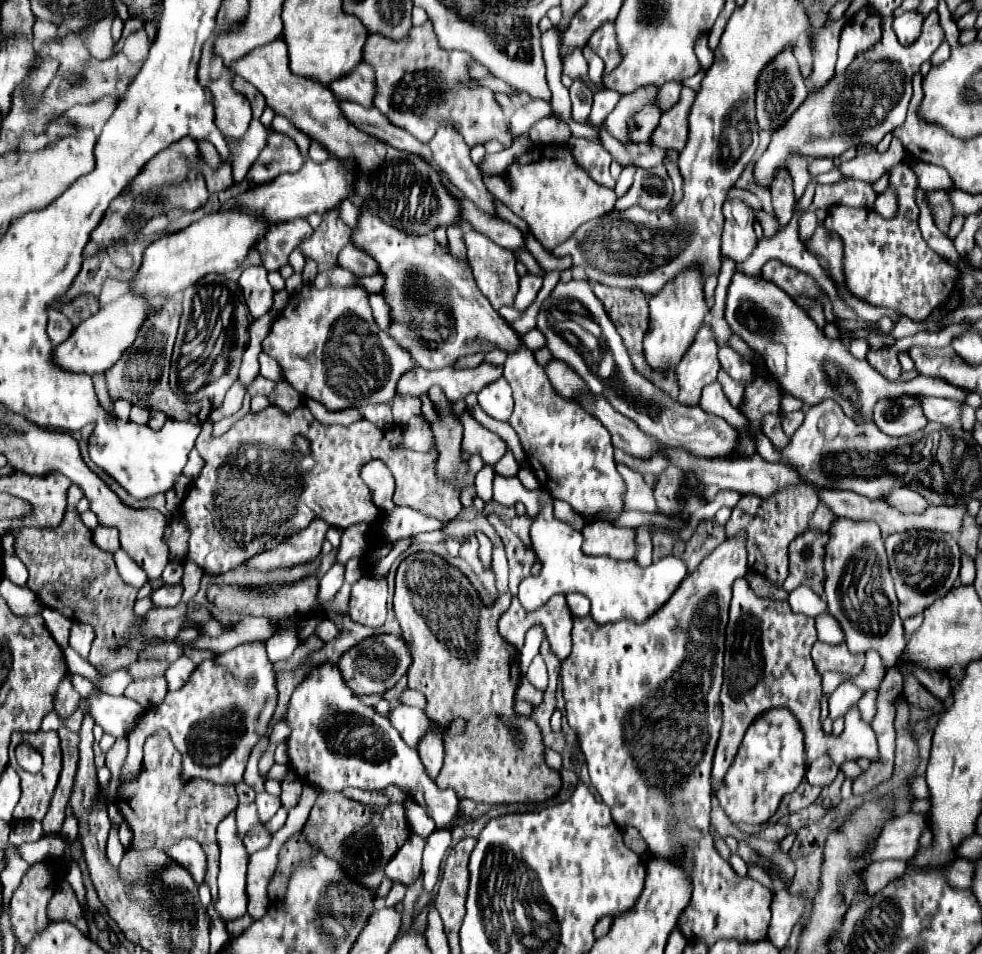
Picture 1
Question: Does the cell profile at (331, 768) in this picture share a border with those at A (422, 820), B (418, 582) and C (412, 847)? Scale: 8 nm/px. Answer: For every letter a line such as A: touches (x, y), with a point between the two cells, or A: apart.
A: touches (424, 810)
B: touches (446, 789)
C: apart

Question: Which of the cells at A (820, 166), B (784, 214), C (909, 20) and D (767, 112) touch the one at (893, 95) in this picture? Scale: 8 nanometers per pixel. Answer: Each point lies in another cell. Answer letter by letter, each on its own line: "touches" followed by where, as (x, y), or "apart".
A: touches (822, 156)
B: touches (775, 176)
C: touches (896, 35)
D: touches (794, 111)

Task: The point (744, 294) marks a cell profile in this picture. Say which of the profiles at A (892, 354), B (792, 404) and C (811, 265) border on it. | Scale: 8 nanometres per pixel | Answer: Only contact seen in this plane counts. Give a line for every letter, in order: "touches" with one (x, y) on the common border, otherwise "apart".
A: touches (880, 372)
B: touches (795, 397)
C: touches (746, 272)

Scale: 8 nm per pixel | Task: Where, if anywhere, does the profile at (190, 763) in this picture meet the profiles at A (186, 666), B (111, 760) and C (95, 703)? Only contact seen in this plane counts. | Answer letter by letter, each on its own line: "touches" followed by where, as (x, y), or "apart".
A: touches (185, 682)
B: touches (126, 756)
C: touches (138, 722)

